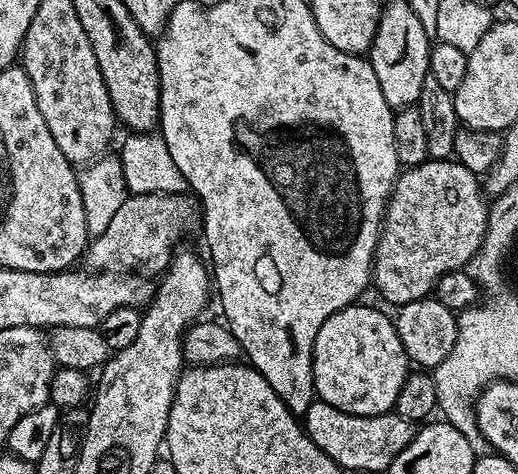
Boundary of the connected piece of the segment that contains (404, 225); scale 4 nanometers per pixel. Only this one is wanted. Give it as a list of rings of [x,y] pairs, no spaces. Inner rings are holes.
[[[429,158],[428,162],[417,167],[403,168],[388,198],[384,226],[380,229],[380,240],[372,262],[372,283],[380,290],[381,297],[393,303],[393,308],[399,309],[408,302],[429,298],[446,273],[467,268],[467,263],[471,264],[480,252],[487,228],[489,204],[478,175],[462,163],[452,159]]]

